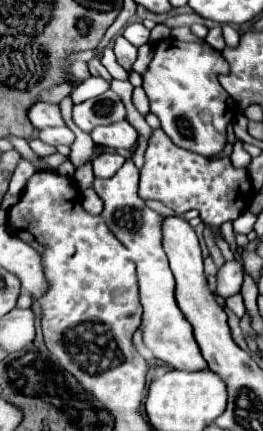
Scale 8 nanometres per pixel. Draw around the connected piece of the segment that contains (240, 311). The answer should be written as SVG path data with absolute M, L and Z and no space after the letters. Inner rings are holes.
M240 293L228 297L228 299L226 299L226 307L228 307L234 315L244 317L244 303L242 303L242 295L240 295Z

